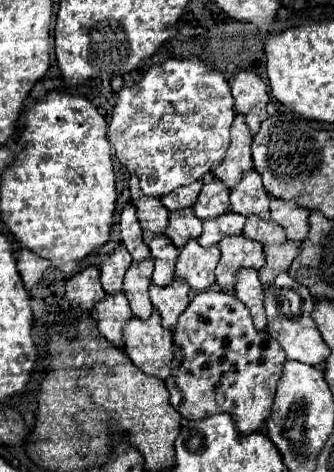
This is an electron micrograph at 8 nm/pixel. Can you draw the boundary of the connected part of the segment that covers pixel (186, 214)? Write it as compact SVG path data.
M188 207L186 209L178 209L178 211L170 211L166 235L170 237L170 241L176 247L182 247L188 239L196 239L200 235L200 231L202 231L200 223L202 221Z

